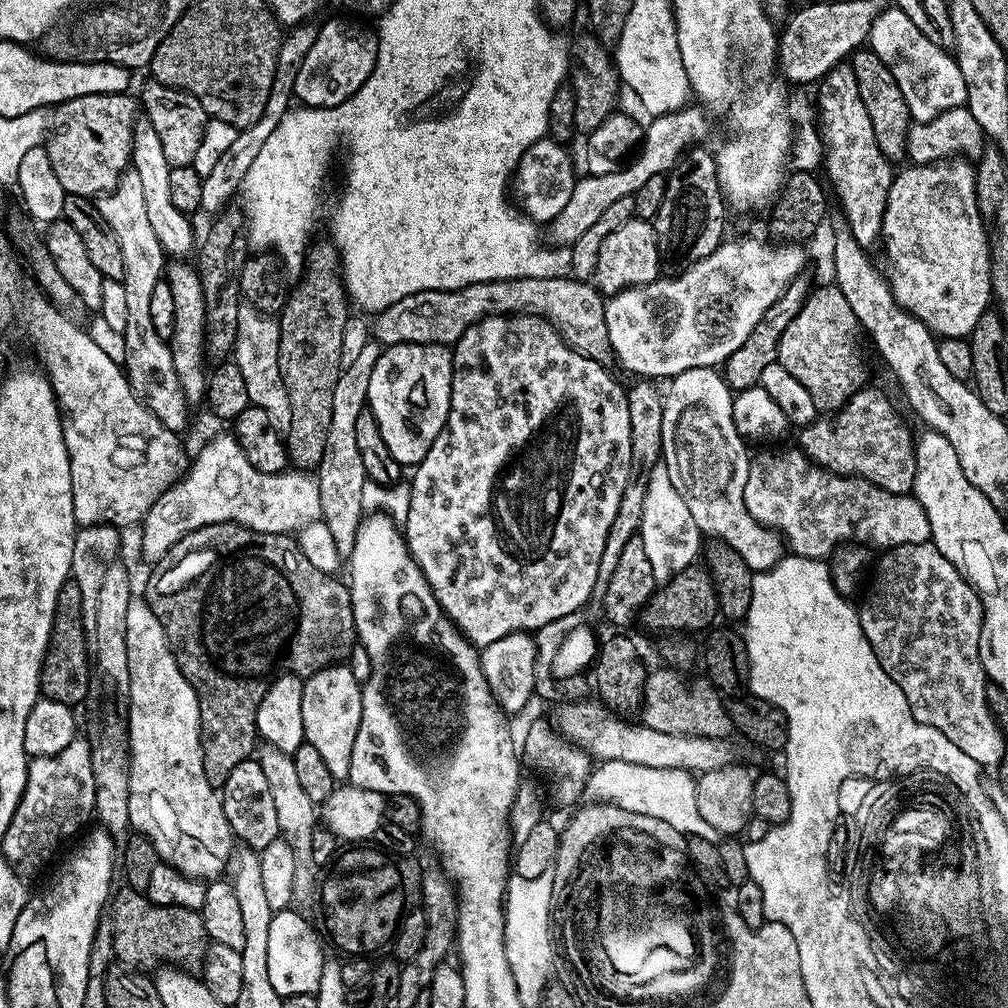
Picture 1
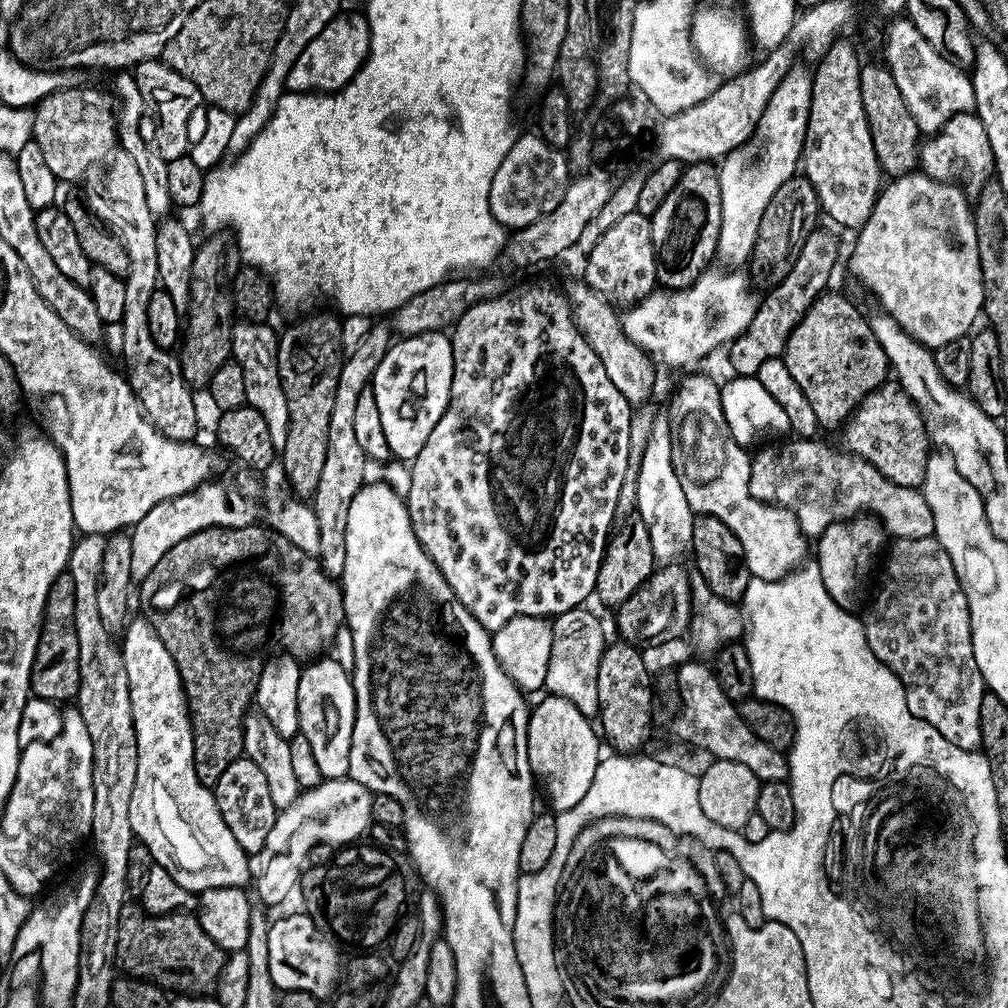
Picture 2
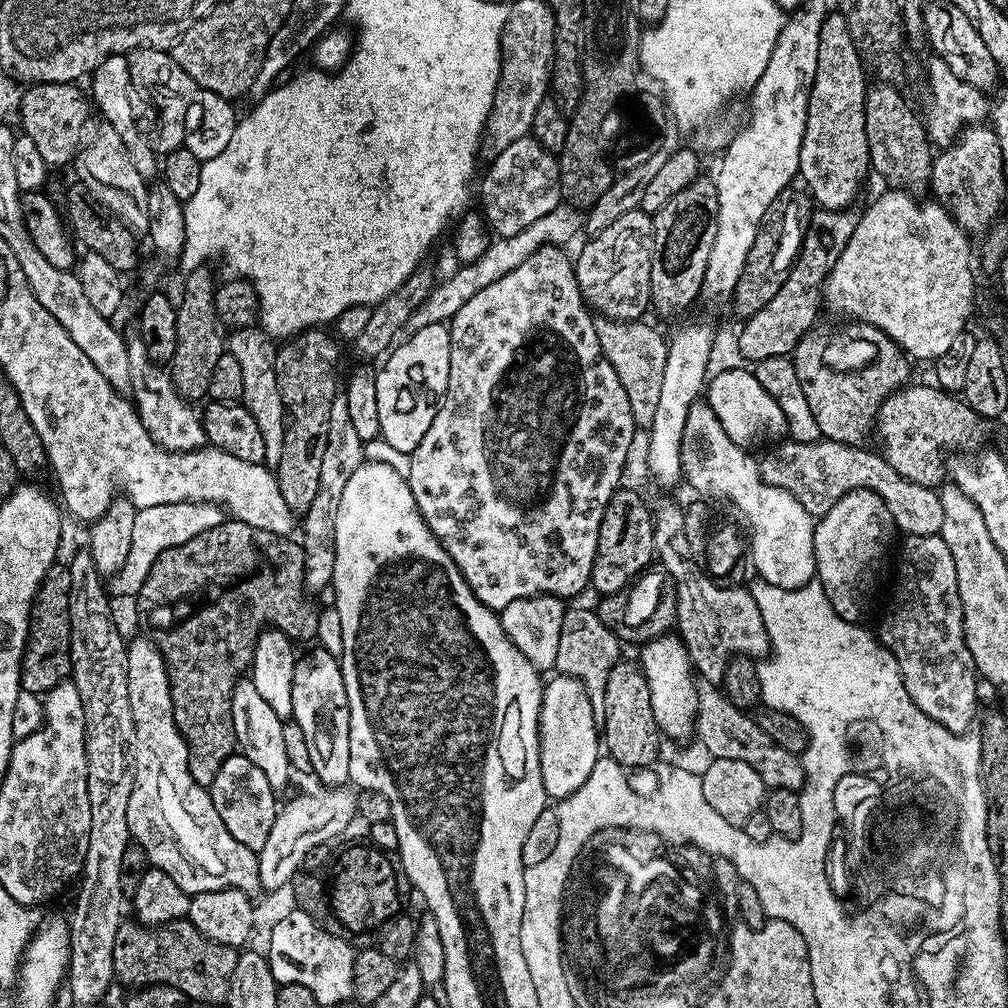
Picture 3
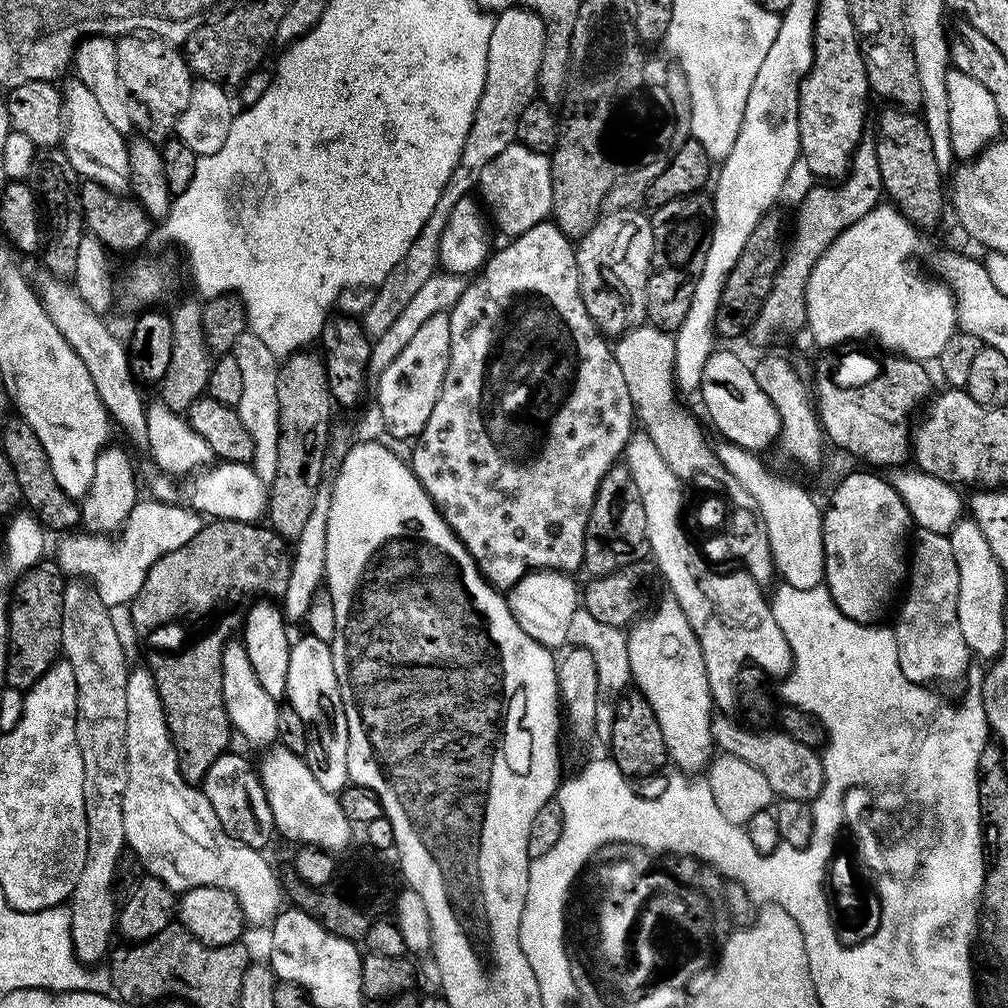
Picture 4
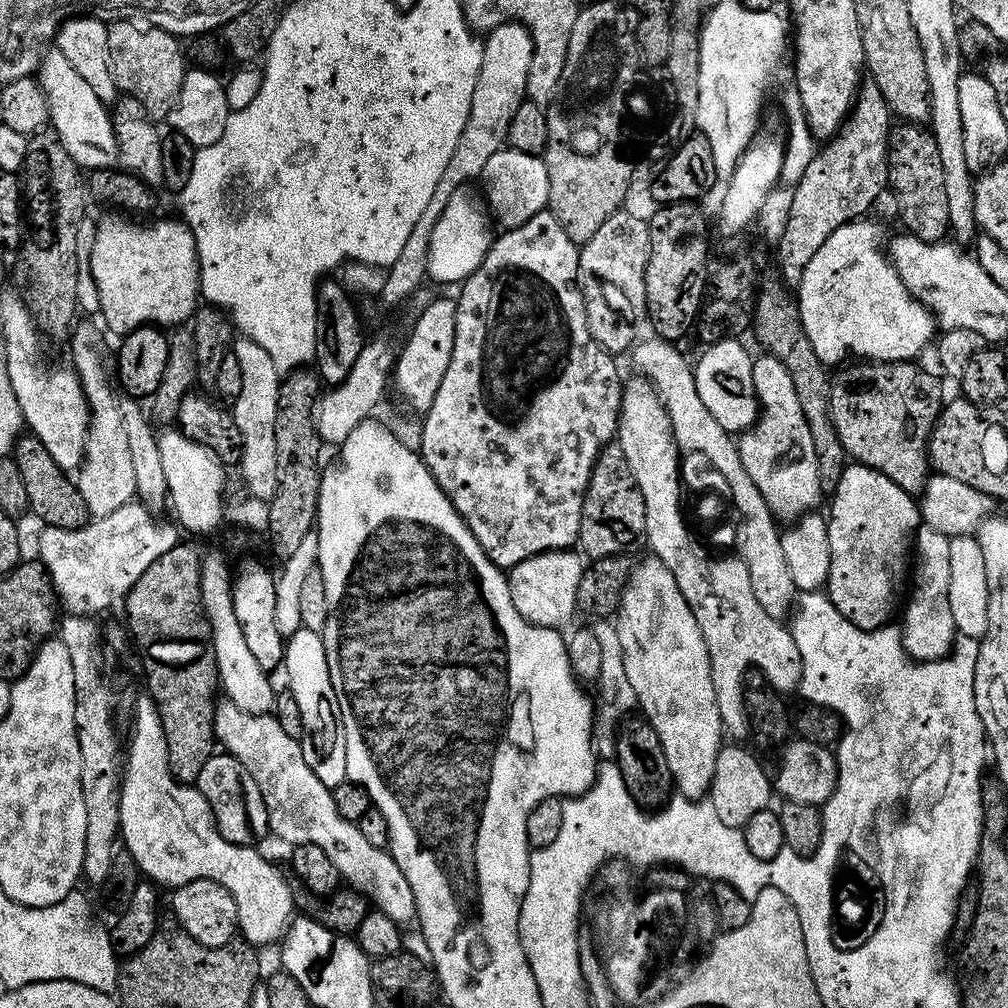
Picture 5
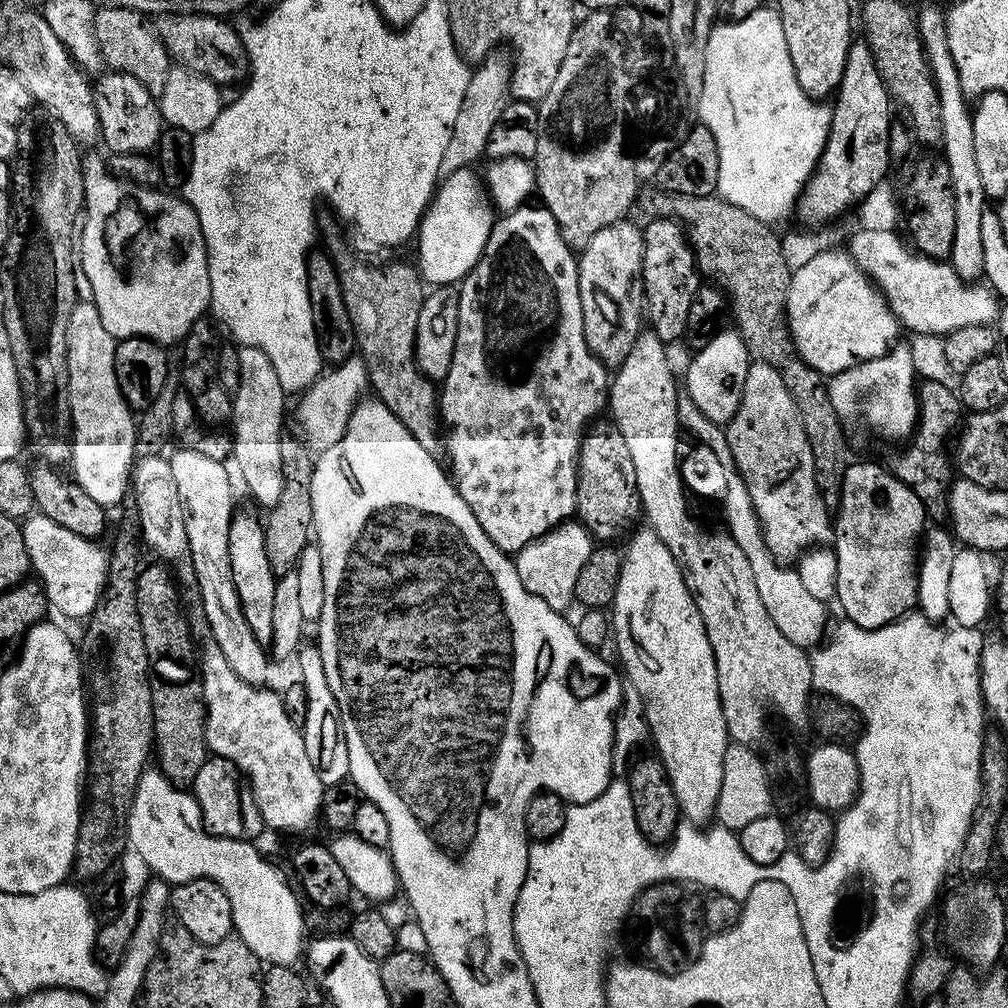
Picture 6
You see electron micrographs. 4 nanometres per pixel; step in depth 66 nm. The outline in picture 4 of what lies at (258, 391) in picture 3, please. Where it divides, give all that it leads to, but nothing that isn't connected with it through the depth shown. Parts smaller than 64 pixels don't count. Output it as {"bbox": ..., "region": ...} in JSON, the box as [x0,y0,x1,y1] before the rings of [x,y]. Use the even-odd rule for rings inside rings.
{"bbox":[231,330,280,486],"region":[[[250,330],[244,331],[234,342],[231,356],[242,373],[242,398],[236,403],[238,418],[246,425],[246,430],[254,438],[254,458],[252,469],[265,486],[274,482],[274,474],[278,474],[278,434],[280,433],[280,411],[278,410],[278,374],[280,364],[266,342],[258,338]]]}

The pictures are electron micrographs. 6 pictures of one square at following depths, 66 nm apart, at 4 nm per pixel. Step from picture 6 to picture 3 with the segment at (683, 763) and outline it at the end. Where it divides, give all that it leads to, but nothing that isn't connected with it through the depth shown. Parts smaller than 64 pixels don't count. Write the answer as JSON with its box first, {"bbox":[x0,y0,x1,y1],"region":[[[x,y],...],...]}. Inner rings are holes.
{"bbox":[638,634,697,740],"region":[[[665,634],[649,640],[639,649],[638,663],[644,669],[646,682],[650,686],[650,706],[654,706],[654,722],[658,722],[661,733],[672,740],[684,740],[696,730],[697,677],[694,675],[692,659],[684,649],[684,642],[676,634]]]}

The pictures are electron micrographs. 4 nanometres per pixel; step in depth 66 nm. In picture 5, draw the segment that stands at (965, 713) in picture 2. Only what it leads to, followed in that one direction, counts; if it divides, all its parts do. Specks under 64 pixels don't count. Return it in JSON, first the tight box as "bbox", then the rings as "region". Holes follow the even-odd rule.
{"bbox":[900,526,958,662],"region":[[[921,526],[917,528],[914,537],[914,567],[910,572],[910,588],[908,605],[904,608],[904,624],[900,628],[900,641],[904,643],[904,651],[917,662],[929,660],[943,660],[951,653],[958,640],[958,633],[954,626],[954,614],[950,614],[950,578],[954,574],[952,568],[953,541],[938,530]]]}

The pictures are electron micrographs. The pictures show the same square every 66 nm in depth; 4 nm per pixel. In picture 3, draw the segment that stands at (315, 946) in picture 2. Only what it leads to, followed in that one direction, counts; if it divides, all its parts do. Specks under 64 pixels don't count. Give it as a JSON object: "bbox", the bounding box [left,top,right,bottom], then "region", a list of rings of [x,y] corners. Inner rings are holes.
{"bbox":[268,911,354,1006],"region":[[[294,911],[286,914],[271,935],[268,965],[277,985],[297,984],[314,993],[321,1006],[340,1004],[353,999],[354,962],[353,945],[340,936],[330,934],[313,920],[310,914]]]}

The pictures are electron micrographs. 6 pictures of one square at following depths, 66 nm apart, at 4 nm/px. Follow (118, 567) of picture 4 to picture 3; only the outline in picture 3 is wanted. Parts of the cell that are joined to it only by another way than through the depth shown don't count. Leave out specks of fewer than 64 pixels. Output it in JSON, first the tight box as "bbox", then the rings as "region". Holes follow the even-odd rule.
{"bbox":[111,502,225,598],"region":[[[174,502],[139,509],[134,518],[134,534],[128,560],[111,581],[111,591],[113,593],[115,593],[114,591],[121,592],[122,595],[129,596],[129,598],[135,597],[142,590],[142,582],[146,582],[154,562],[158,562],[158,558],[166,549],[182,546],[182,542],[190,542],[190,538],[223,524],[225,519],[225,509],[219,504]]]}

